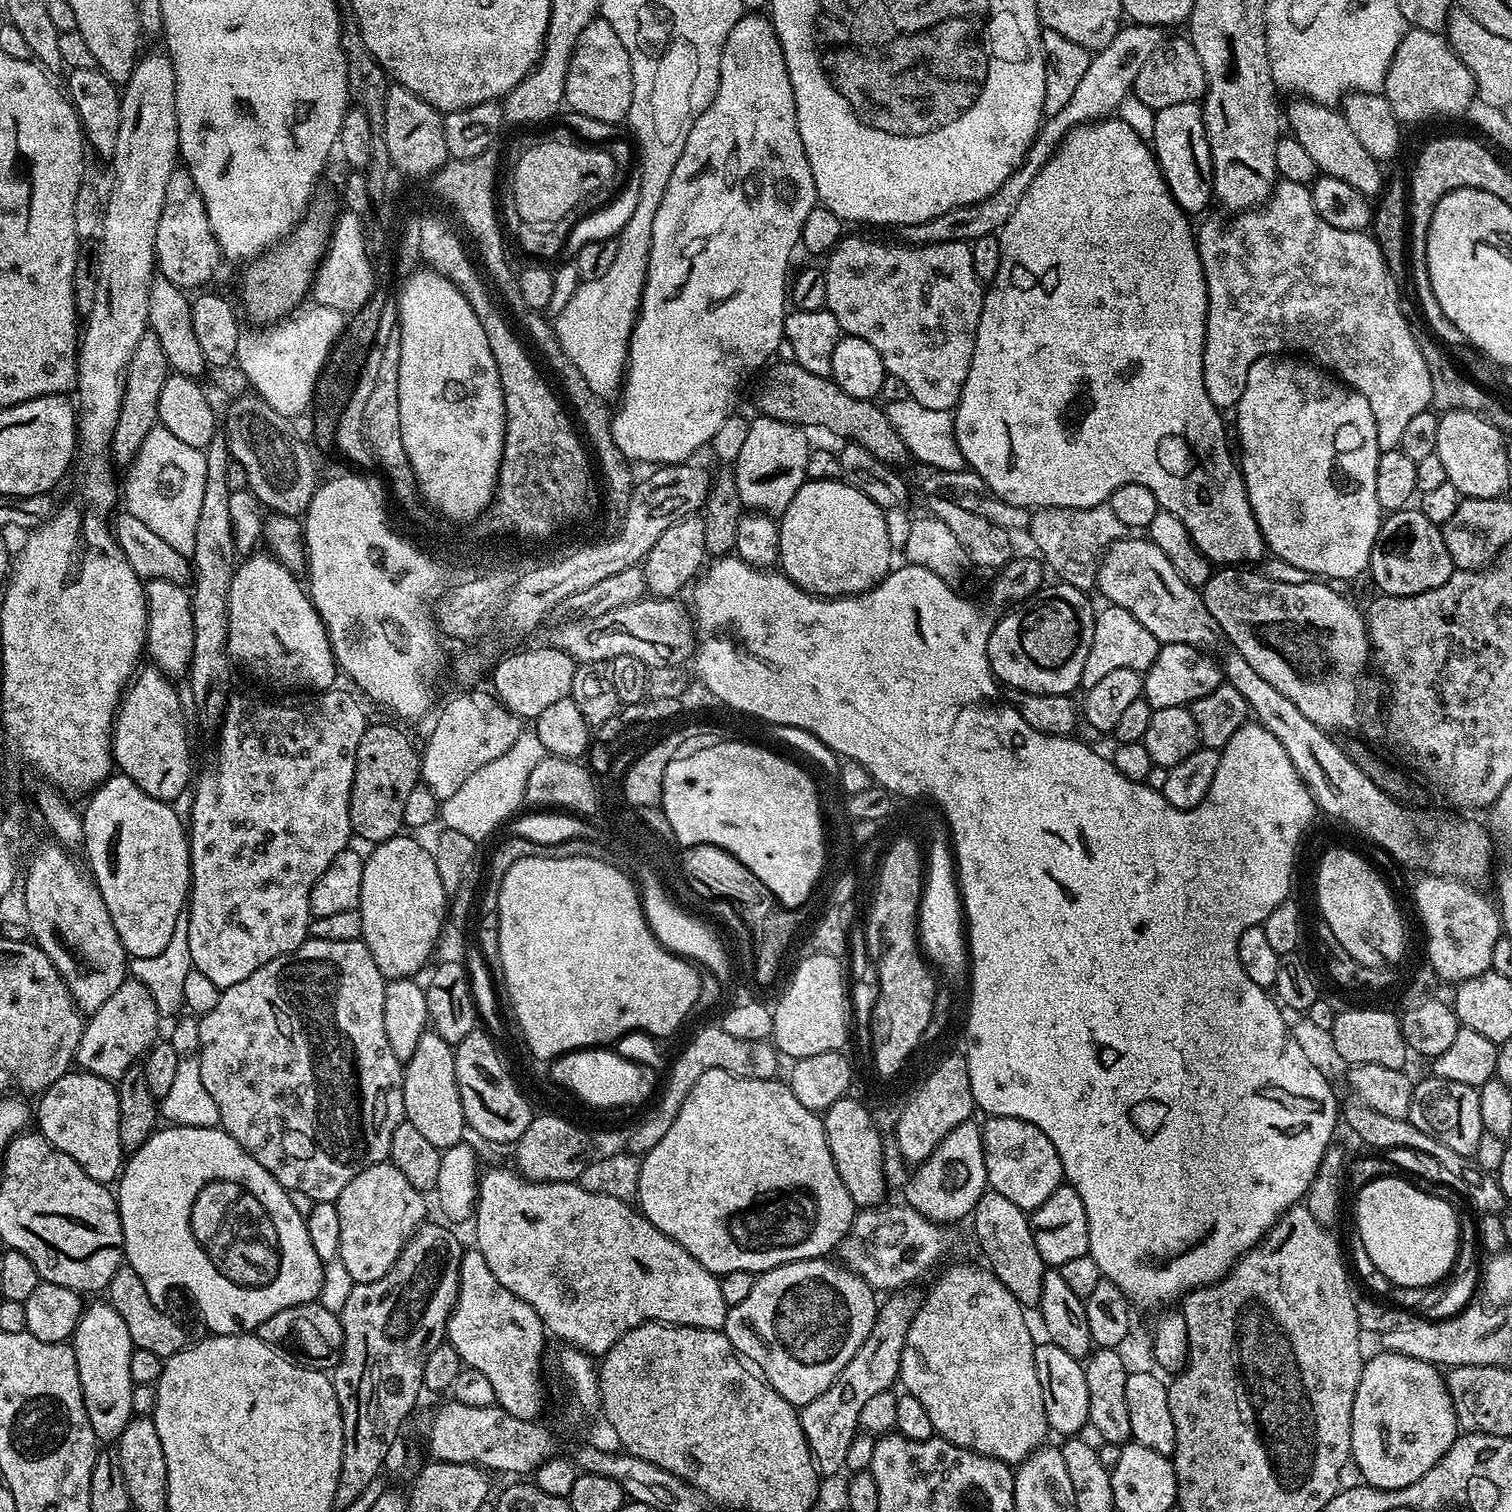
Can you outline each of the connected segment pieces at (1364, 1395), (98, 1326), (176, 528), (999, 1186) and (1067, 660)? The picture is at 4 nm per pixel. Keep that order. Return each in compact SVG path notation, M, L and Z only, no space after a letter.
M1380 1350L1377 1353L1377 1356L1369 1355L1365 1359L1364 1369L1360 1372L1350 1426L1350 1460L1364 1475L1361 1476L1363 1483L1382 1490L1398 1490L1425 1479L1446 1450L1450 1450L1458 1435L1456 1411L1445 1373L1437 1365L1397 1352Z
M109 1301L94 1302L81 1311L70 1343L75 1350L83 1402L86 1403L87 1417L90 1418L95 1436L104 1444L116 1442L135 1413L136 1385L131 1379L130 1360L136 1348L126 1322Z
M164 427L152 428L127 469L128 477L125 480L123 477L123 507L148 529L154 530L158 538L174 546L178 554L191 557L206 485L206 468L207 458L201 449L186 446Z
M989 1116L983 1121L982 1129L987 1187L1031 1214L1046 1202L1046 1198L1050 1198L1050 1194L1054 1194L1054 1190L1058 1190L1064 1180L1062 1162L1058 1150L1054 1150L1054 1142L1050 1142L1038 1126L1013 1116Z
M1056 582L1053 585L1053 588L1041 587L1040 591L1027 600L1019 601L1009 611L1013 611L1009 616L1001 615L988 636L988 661L992 674L1001 685L1009 684L1009 689L1067 696L1080 688L1082 666L1086 666L1086 654L1090 654L1090 642L1094 642L1096 612L1088 601L1088 592L1069 584Z

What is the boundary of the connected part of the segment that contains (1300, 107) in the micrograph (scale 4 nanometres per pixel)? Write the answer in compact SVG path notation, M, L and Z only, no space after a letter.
M1303 98L1293 99L1293 104L1286 108L1286 128L1291 135L1314 158L1314 166L1326 176L1342 178L1349 186L1354 186L1362 195L1369 198L1379 197L1386 183L1386 175L1381 161L1375 160L1372 155L1358 142L1354 130L1346 126L1343 111L1326 104L1316 104L1313 100Z

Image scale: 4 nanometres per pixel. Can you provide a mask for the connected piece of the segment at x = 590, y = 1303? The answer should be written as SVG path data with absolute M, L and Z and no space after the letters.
M492 1168L479 1177L474 1248L486 1258L490 1274L510 1294L531 1306L545 1329L564 1340L560 1342L600 1358L622 1334L639 1324L659 1322L723 1329L730 1306L722 1298L716 1273L703 1268L682 1246L658 1231L643 1212L613 1196L590 1194L576 1182L528 1180L519 1171L511 1170Z

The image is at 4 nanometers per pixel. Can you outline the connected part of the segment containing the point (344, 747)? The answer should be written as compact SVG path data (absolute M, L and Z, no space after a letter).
M333 686L327 691L317 691L305 704L275 704L272 700L263 700L260 696L236 696L229 695L228 704L224 707L223 717L218 725L218 733L220 732L220 741L216 744L216 765L212 768L209 776L204 776L195 781L194 792L196 788L196 797L192 800L192 824L190 820L190 859L192 861L192 882L190 885L190 899L186 905L186 924L188 920L188 956L192 959L191 967L202 974L206 974L214 986L223 990L234 986L238 982L242 982L242 978L250 978L250 974L254 974L254 970L258 970L262 966L266 966L266 962L274 962L274 958L290 954L294 950L298 950L298 946L302 946L305 940L310 936L310 921L313 919L310 910L310 890L314 886L314 882L318 882L318 878L322 878L326 866L330 866L330 862L334 862L334 858L338 854L342 854L344 848L349 847L350 841L353 839L354 833L350 826L350 790L352 789L352 779L354 778L354 762L356 761L356 751L358 750L358 742L362 742L362 734L368 729L370 723L369 717L364 717L364 708L351 696L348 692L339 692L339 687Z

